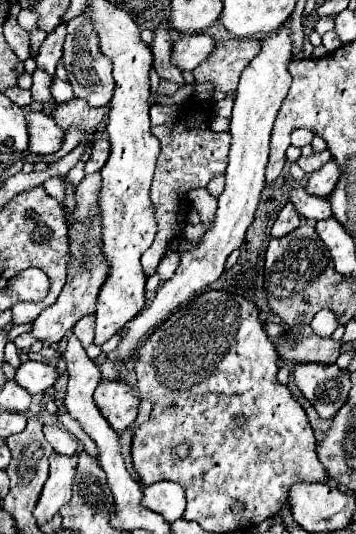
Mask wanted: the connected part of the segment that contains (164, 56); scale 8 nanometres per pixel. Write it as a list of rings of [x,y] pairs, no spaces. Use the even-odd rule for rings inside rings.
[[[157,27],[155,31],[155,41],[151,45],[153,51],[153,67],[159,73],[161,79],[169,79],[171,83],[177,83],[179,87],[185,85],[181,69],[177,69],[175,65],[171,65],[171,33],[165,27]]]

